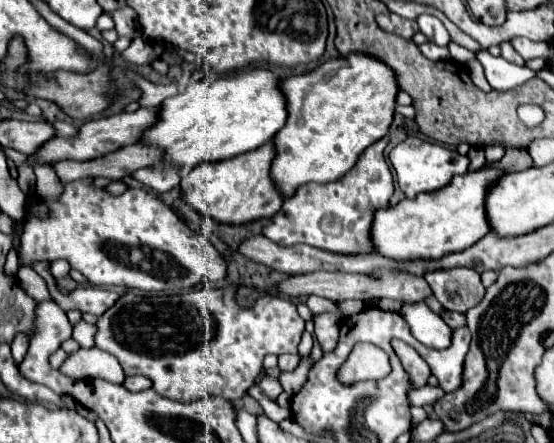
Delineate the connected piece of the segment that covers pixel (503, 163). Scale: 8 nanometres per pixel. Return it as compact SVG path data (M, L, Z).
M507 149L505 155L495 161L495 163L487 163L487 167L497 167L503 171L521 171L521 169L529 169L533 165L531 157L527 151L519 151L519 149Z

